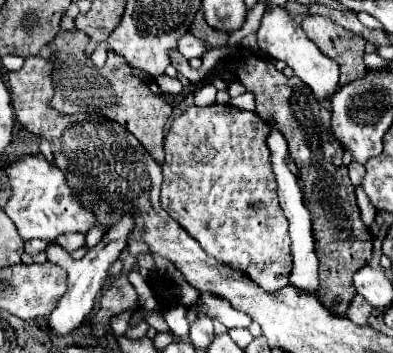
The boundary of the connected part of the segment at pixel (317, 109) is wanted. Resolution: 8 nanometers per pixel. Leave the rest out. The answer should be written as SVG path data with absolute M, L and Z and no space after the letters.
M240 47L236 55L242 57L236 79L246 87L246 91L254 93L256 115L268 125L274 123L286 137L290 159L298 167L304 207L308 209L312 219L314 253L320 259L320 275L326 275L320 279L316 295L332 315L346 317L350 301L356 295L352 275L368 265L372 259L372 235L360 219L354 185L348 177L348 167L342 163L344 149L340 149L340 143L328 129L330 107L328 103L318 101L312 89L308 89L308 85L300 81L300 77L294 75L288 79L274 67L274 63L256 57L248 49Z

